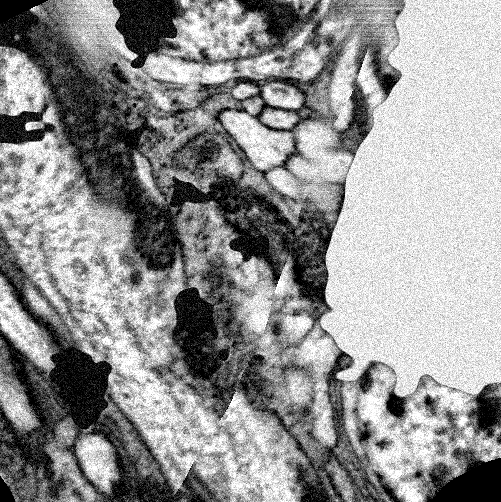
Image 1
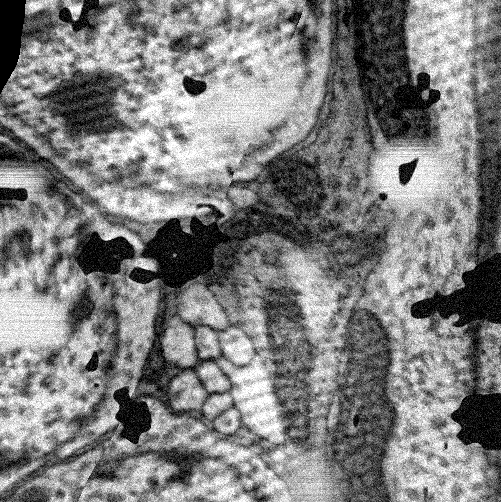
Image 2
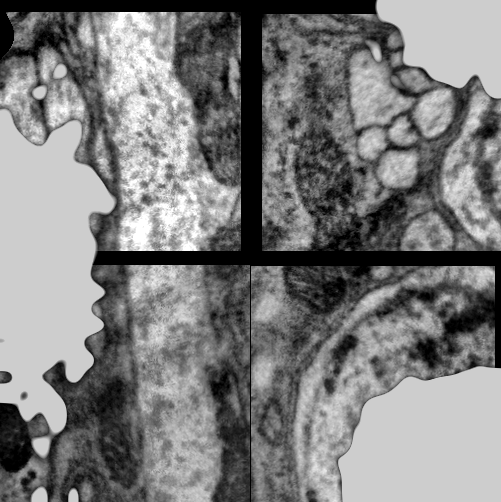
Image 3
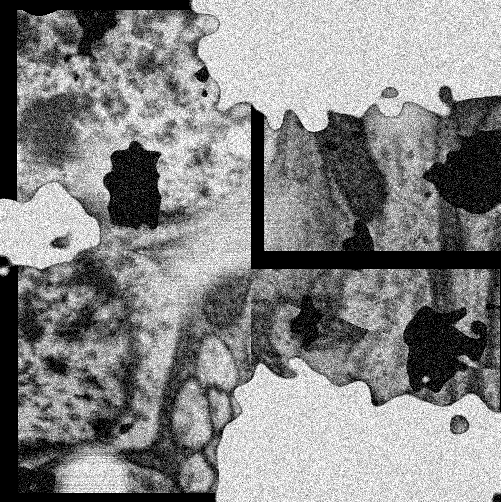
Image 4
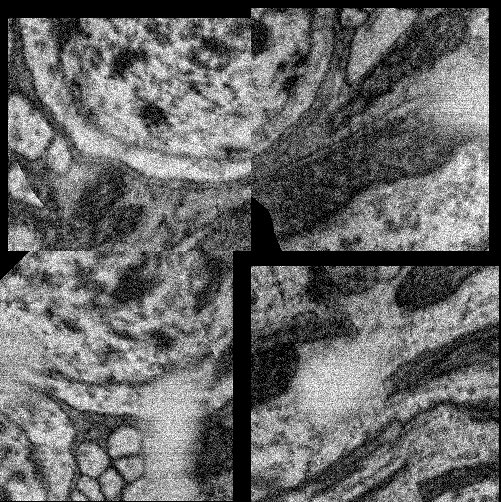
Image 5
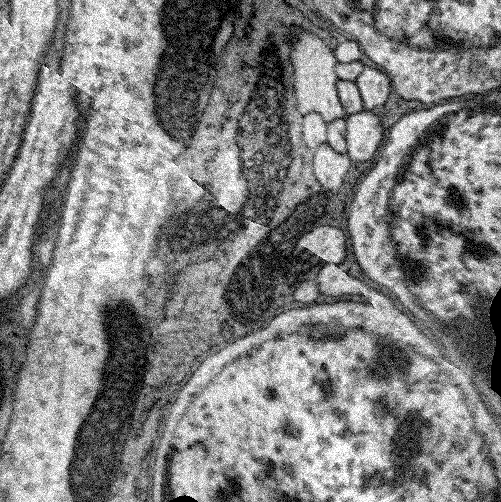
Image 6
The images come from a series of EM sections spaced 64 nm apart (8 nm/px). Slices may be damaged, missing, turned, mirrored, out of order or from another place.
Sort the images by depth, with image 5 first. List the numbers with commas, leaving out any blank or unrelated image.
5, 2, 4, 6, 3, 1

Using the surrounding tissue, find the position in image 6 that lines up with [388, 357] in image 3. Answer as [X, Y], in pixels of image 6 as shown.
[283, 382]

